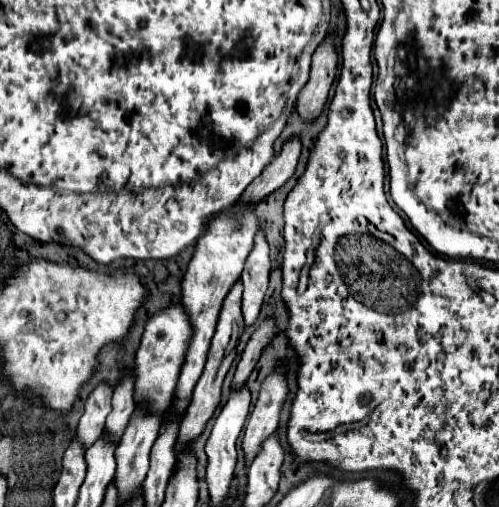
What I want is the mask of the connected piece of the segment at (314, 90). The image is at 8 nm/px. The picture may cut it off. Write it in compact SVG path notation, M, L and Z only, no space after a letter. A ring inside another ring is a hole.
M327 34L319 44L317 52L313 54L311 78L297 96L297 110L307 122L313 122L319 116L337 72L337 48L333 40L335 36Z

